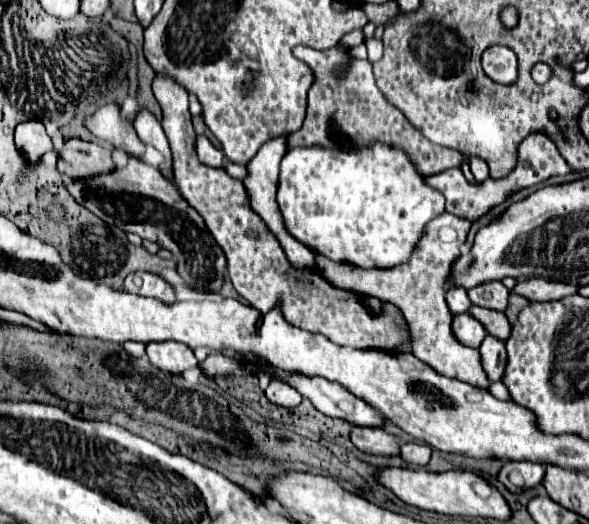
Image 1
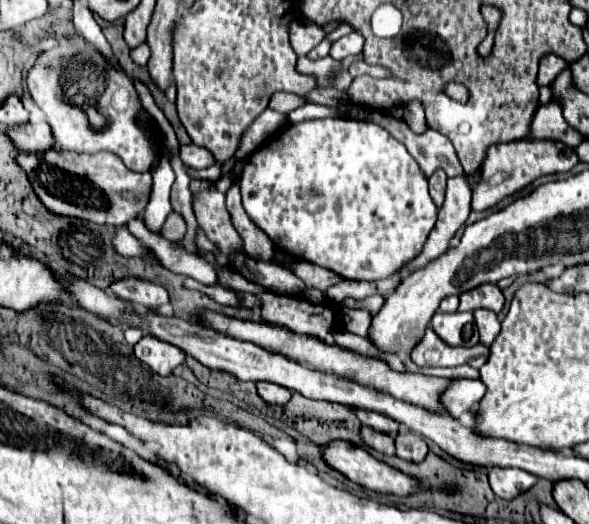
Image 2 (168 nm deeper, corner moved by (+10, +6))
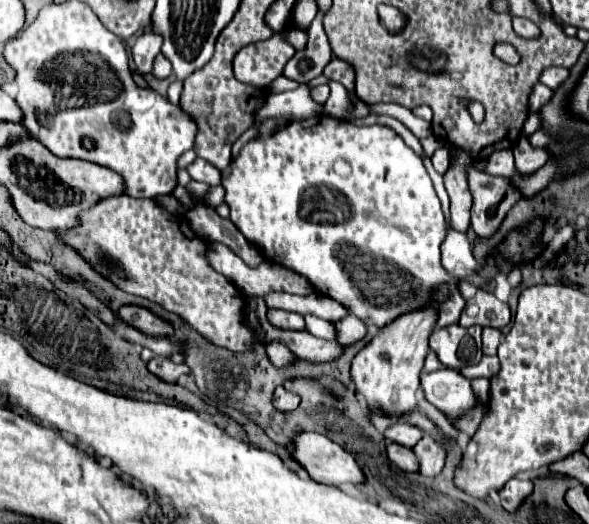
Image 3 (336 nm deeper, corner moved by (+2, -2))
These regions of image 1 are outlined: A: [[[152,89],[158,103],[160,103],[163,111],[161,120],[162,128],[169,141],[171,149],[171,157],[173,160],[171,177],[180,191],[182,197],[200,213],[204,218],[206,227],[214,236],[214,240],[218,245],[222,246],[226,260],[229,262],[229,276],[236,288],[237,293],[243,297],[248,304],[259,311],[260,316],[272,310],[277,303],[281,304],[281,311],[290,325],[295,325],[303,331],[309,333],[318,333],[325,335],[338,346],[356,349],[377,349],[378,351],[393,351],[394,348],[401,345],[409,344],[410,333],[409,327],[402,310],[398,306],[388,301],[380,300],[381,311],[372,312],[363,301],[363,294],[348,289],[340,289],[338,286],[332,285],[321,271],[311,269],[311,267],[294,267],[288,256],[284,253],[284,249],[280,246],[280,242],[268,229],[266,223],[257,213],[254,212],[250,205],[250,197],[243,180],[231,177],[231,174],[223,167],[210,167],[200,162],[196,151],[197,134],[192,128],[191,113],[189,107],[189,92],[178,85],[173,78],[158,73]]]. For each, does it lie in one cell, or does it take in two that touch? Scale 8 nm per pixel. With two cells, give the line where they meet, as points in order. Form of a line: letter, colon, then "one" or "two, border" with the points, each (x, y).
A: one

